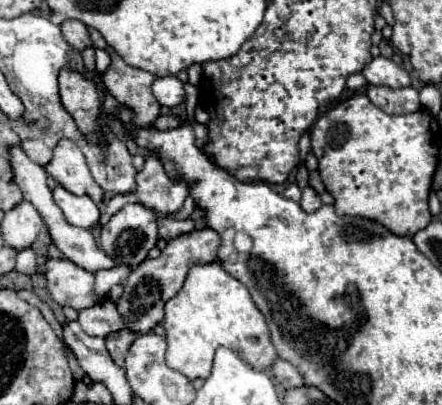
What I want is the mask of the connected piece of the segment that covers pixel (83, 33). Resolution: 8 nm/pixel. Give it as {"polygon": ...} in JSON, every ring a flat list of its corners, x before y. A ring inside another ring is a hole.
{"polygon":[[65,21,61,23,61,31,65,33,65,41,77,51,83,51,87,47,93,47,93,41,89,37,89,29,81,21]]}

